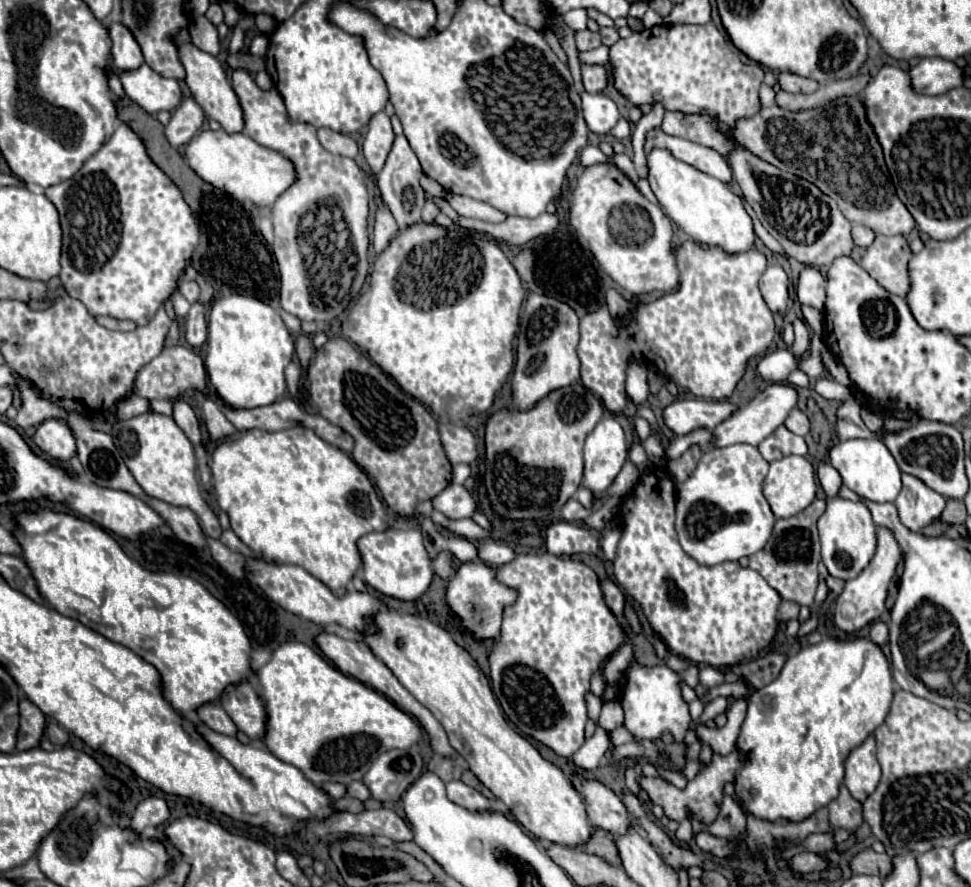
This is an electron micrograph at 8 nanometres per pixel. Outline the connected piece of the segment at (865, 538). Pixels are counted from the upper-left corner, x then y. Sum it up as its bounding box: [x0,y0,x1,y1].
[818,498,876,580]

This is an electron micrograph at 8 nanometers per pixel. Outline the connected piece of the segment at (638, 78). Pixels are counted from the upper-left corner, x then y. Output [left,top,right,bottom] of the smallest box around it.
[610,22,764,130]

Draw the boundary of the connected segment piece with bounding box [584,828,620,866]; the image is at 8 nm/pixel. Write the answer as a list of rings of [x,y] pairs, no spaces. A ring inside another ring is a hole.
[[[596,828],[594,834],[592,834],[592,838],[590,838],[590,842],[584,846],[584,850],[586,850],[588,854],[596,854],[596,856],[606,858],[606,860],[608,860],[610,864],[614,864],[614,866],[620,866],[620,854],[618,854],[618,850],[616,850],[616,840],[614,840],[614,836],[612,836],[610,832],[606,832],[606,830]]]

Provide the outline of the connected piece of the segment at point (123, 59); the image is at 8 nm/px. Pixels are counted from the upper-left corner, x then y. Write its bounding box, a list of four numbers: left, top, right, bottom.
[110,24,144,70]

